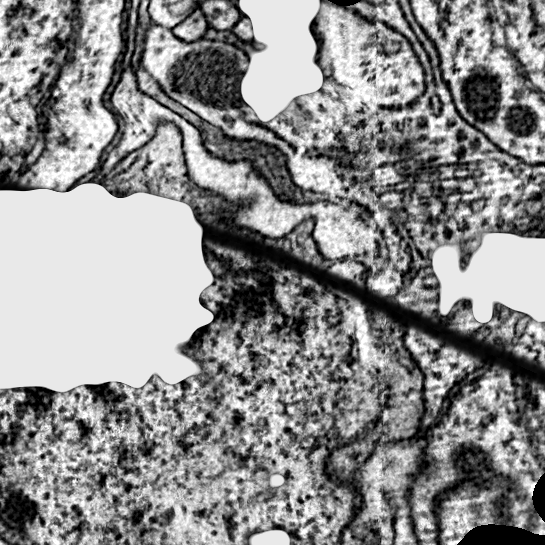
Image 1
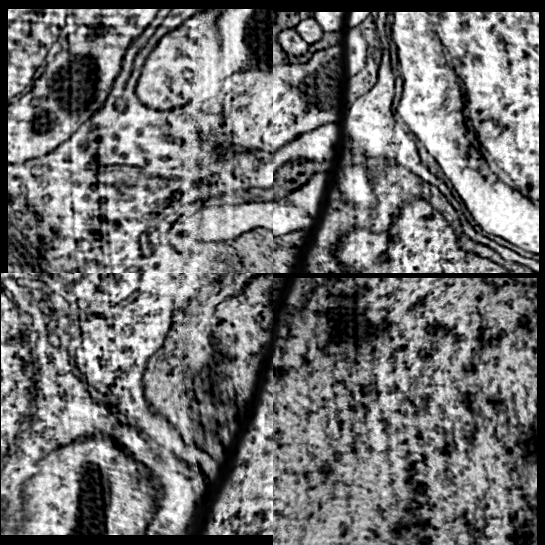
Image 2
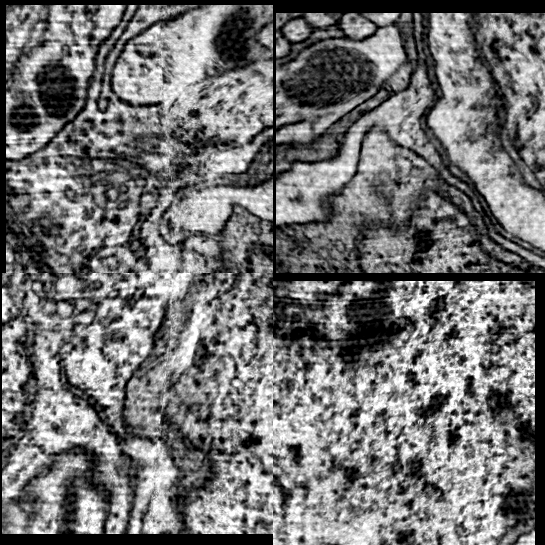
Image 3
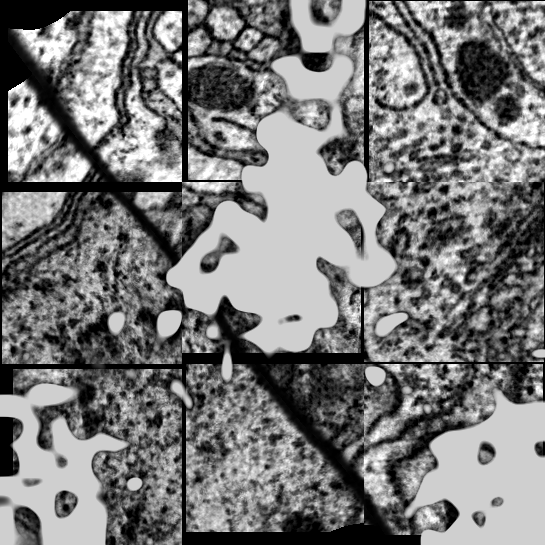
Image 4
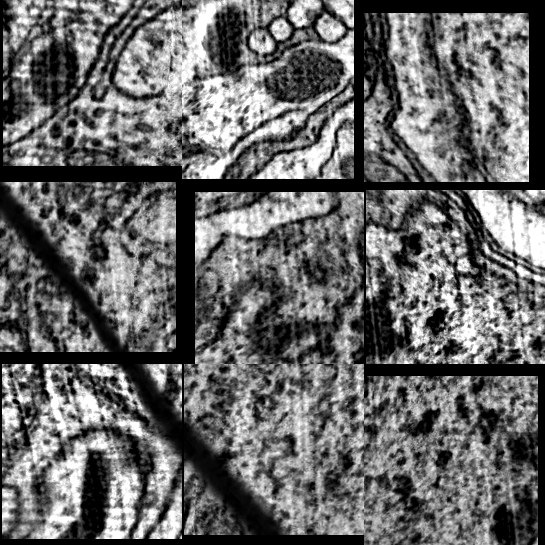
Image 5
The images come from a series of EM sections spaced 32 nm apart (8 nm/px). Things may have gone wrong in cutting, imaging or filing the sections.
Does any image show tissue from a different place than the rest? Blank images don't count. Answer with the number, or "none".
none

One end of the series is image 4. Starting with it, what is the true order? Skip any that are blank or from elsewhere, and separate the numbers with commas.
4, 2, 5, 3, 1

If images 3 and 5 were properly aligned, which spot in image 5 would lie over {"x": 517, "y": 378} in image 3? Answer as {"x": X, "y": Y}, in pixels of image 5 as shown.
{"x": 509, "y": 398}

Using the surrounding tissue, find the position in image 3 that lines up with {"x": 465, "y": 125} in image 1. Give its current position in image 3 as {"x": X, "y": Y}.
{"x": 78, "y": 122}

